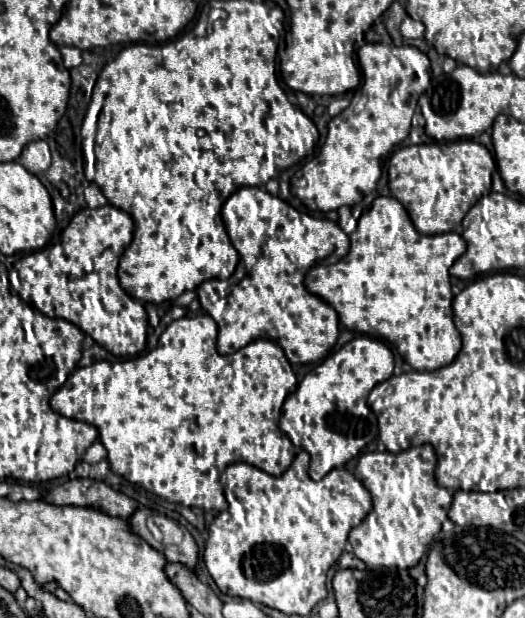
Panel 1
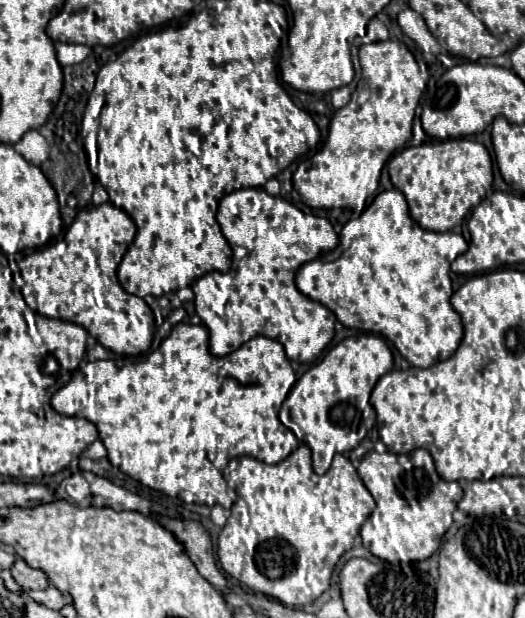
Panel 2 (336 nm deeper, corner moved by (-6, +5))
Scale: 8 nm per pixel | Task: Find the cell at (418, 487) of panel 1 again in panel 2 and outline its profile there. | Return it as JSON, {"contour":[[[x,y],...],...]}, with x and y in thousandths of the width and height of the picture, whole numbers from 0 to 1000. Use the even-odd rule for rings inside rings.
{"contour":[[[789,727],[777,736],[754,736],[743,730],[724,736],[716,730],[705,730],[693,736],[693,743],[682,756],[682,765],[716,812],[709,833],[697,840],[697,846],[690,850],[690,859],[686,859],[693,885],[705,888],[709,898],[716,898],[747,914],[787,913],[815,905],[838,887],[850,856],[861,850],[861,827],[869,824],[869,817],[880,804],[880,791],[872,782],[853,782],[853,778],[838,775],[838,769],[827,759],[827,746],[811,727]]]}

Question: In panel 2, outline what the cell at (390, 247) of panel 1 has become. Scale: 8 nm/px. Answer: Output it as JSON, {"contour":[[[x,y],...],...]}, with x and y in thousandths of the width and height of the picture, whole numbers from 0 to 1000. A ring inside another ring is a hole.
{"contour":[[[743,306],[720,312],[682,354],[655,364],[648,393],[636,406],[579,426],[564,439],[564,464],[594,487],[625,497],[651,526],[739,549],[781,591],[808,597],[834,584],[850,584],[880,552],[880,519],[857,494],[861,455],[853,442],[857,426],[888,403],[891,393],[884,383],[865,374],[827,377],[804,371],[781,351],[770,316],[758,306]]]}

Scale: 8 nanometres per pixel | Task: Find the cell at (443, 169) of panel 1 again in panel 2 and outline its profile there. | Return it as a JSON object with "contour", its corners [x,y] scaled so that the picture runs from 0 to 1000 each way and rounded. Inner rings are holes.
{"contour":[[[888,223],[851,225],[834,231],[808,231],[800,236],[777,236],[756,244],[739,264],[743,293],[754,306],[762,306],[777,325],[781,351],[815,374],[861,374],[884,354],[884,348],[914,328],[926,316],[926,306],[937,299],[937,257],[918,231],[907,231]]]}

